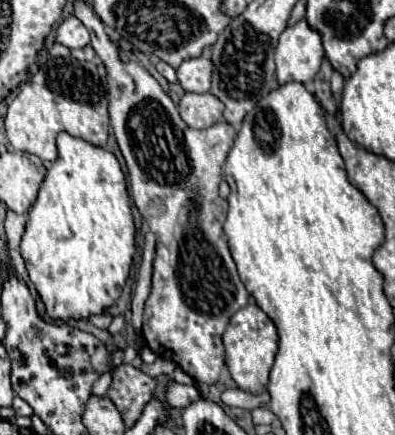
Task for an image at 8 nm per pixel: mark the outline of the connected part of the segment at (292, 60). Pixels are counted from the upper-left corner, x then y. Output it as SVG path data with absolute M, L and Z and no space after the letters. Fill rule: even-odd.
M305 19L297 21L295 25L287 25L275 49L277 81L307 83L319 71L323 55L325 51L321 45L321 33L309 29Z

